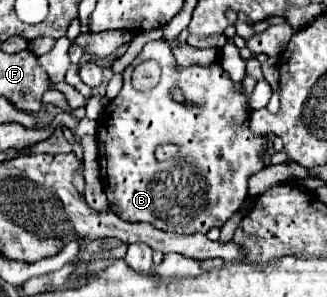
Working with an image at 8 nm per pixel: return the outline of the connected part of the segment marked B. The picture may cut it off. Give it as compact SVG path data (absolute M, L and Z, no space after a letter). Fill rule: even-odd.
M166 40L148 42L136 60L122 72L124 86L120 94L110 100L98 118L98 146L100 146L100 176L104 182L104 192L108 196L110 210L128 222L148 222L160 230L172 230L178 234L202 232L206 234L212 226L220 228L246 200L248 178L264 168L258 154L266 148L266 136L252 134L248 126L246 98L242 94L242 84L228 78L218 62L212 66L190 66L178 68L176 58ZM156 60L162 68L162 80L148 92L138 92L130 84L132 70L146 62ZM180 88L184 100L196 104L196 108L186 108L172 98L172 90ZM162 144L178 144L180 154L166 162L154 158L154 150Z

